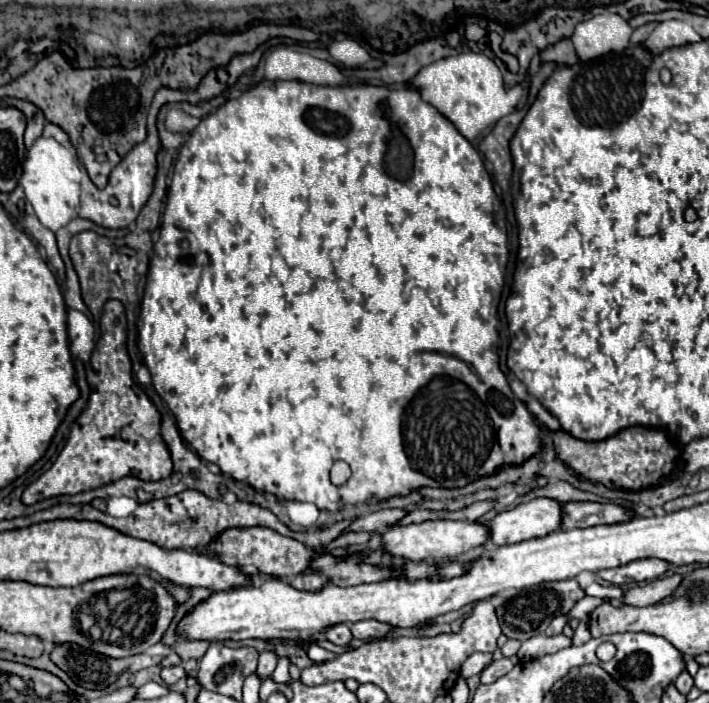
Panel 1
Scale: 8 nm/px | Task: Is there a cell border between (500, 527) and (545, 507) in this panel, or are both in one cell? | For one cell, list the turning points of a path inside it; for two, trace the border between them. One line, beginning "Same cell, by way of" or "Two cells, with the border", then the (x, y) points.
Same cell, by way of (511, 527)

